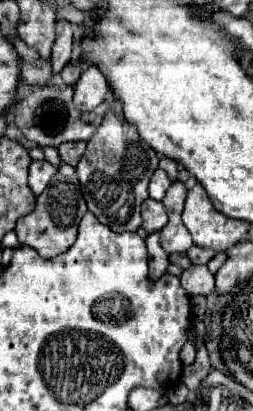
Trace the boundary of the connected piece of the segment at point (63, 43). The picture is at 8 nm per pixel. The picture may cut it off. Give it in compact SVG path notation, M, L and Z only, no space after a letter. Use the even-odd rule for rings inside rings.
M58 19L58 23L62 25L60 27L60 33L56 37L56 43L54 43L54 49L52 49L52 65L54 65L54 73L60 73L64 69L64 65L70 61L70 53L72 53L72 45L74 45L74 29L68 21L64 19Z

